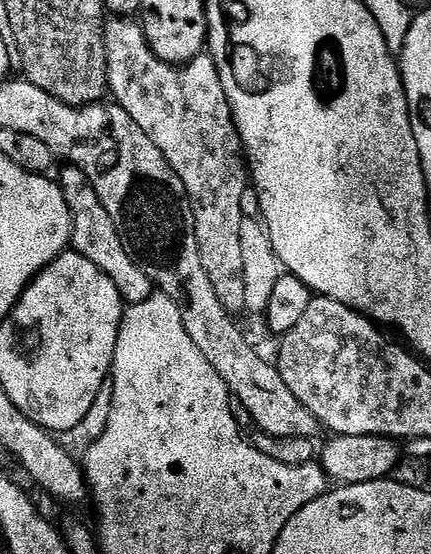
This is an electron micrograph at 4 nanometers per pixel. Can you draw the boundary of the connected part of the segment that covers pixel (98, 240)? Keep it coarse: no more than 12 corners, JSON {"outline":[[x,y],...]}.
{"outline":[[67,165],[60,185],[73,253],[116,284],[123,303],[154,281],[124,248],[88,176]]}

